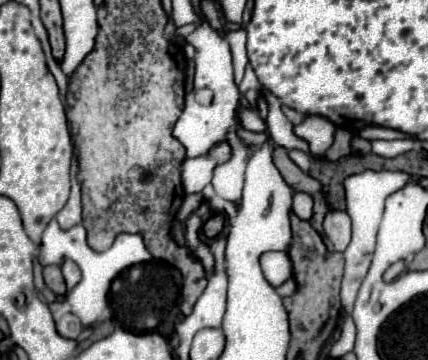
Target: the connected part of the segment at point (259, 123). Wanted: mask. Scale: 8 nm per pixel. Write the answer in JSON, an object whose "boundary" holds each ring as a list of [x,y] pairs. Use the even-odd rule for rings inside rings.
{"boundary":[[[240,110],[240,124],[242,124],[242,128],[246,128],[250,132],[258,132],[258,134],[266,132],[266,124],[258,116],[256,110]]]}

